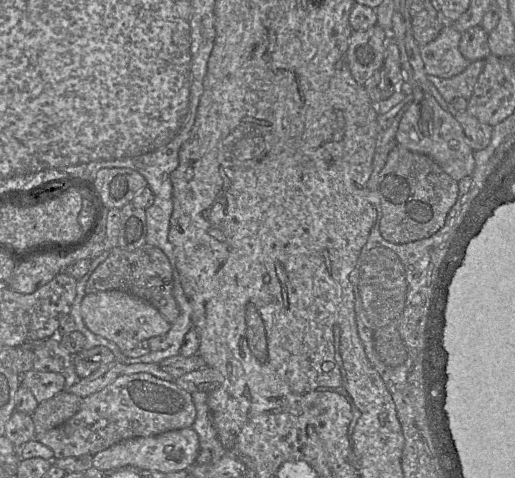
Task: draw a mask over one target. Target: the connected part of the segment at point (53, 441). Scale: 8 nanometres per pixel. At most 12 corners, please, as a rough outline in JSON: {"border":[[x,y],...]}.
{"border":[[120,375],[36,435],[55,459],[190,428],[192,394]]}

